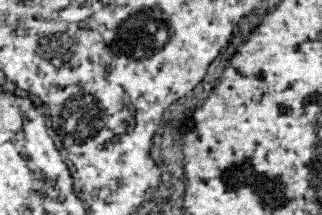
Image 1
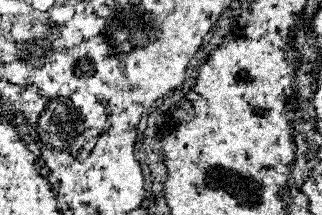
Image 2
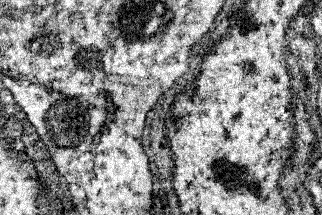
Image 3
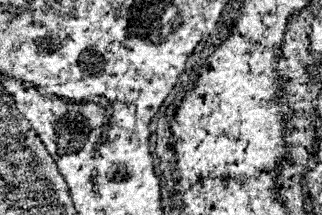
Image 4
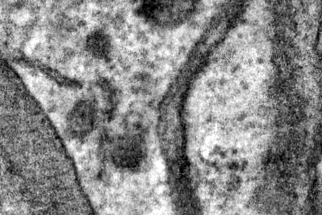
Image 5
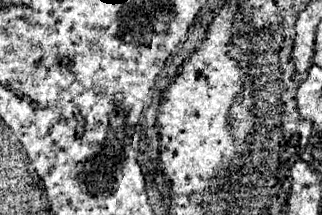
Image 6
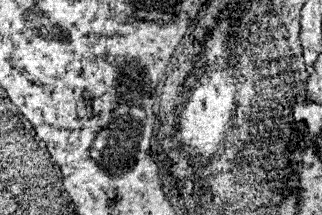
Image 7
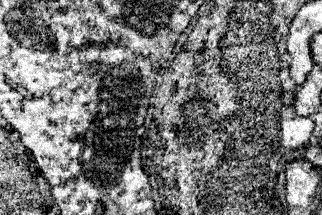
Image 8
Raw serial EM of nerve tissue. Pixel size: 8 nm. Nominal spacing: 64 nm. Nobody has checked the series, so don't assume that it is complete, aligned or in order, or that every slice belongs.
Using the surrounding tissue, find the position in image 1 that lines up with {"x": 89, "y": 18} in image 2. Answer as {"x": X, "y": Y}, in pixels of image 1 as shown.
{"x": 112, "y": 15}

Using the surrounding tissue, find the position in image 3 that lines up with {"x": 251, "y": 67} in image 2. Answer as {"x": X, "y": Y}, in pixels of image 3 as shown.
{"x": 257, "y": 61}

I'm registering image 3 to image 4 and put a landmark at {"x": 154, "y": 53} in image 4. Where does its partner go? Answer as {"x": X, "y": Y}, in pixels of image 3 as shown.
{"x": 151, "y": 47}

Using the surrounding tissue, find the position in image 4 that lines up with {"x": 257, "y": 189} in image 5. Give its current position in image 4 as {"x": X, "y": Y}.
{"x": 250, "y": 201}

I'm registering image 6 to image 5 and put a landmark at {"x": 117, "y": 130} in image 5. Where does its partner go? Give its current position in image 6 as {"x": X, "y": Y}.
{"x": 89, "y": 155}

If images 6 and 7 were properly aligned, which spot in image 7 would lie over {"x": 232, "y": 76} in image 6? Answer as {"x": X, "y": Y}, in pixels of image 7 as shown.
{"x": 241, "y": 66}

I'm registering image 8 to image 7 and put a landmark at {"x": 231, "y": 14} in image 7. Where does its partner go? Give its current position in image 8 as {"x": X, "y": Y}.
{"x": 221, "y": 28}

